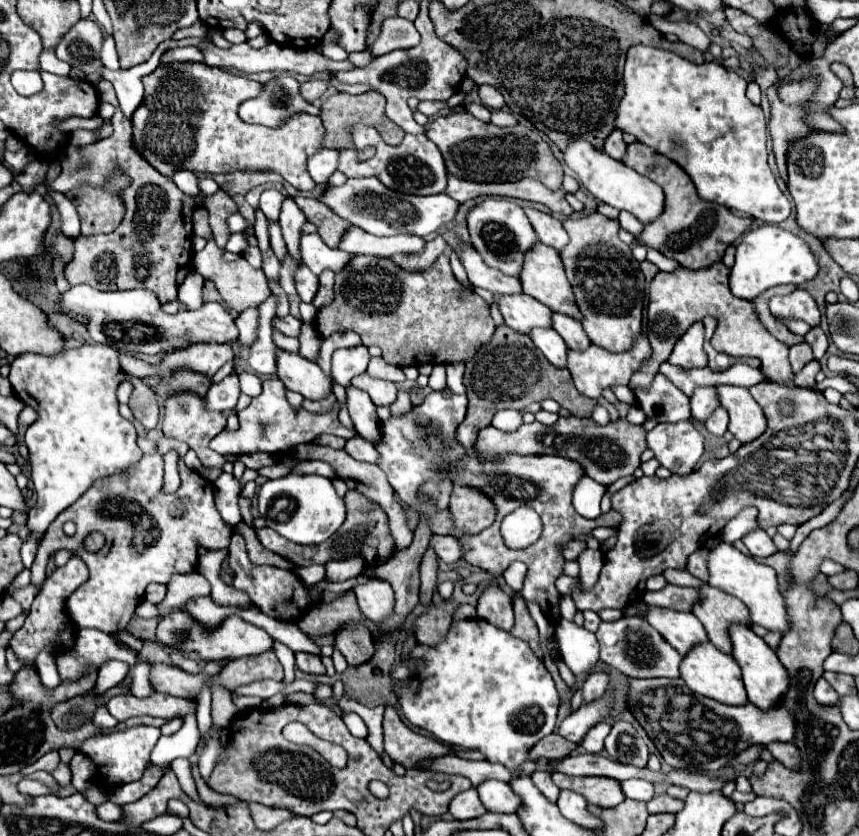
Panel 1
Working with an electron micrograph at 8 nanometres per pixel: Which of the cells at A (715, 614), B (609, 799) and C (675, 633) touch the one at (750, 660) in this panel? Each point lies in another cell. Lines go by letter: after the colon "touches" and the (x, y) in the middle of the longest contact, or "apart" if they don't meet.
A: touches (729, 633)
B: apart
C: apart

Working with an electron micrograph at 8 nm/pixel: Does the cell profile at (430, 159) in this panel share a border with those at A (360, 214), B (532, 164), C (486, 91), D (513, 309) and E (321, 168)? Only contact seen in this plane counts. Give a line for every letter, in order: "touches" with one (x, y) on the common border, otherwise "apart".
A: touches (393, 188)
B: touches (439, 151)
C: apart
D: apart
E: touches (339, 159)

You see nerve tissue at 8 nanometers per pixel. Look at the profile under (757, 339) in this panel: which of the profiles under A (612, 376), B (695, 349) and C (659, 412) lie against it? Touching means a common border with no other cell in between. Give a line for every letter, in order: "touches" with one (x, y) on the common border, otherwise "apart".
A: touches (648, 359)
B: touches (681, 336)
C: touches (649, 384)

